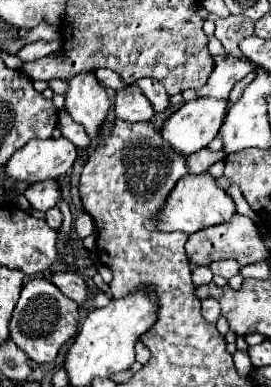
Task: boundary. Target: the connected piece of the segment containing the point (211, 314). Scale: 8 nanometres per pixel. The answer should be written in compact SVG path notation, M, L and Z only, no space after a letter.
M203 299L201 301L201 309L203 309L203 317L209 321L209 323L215 323L221 315L221 307L217 303L217 299Z

